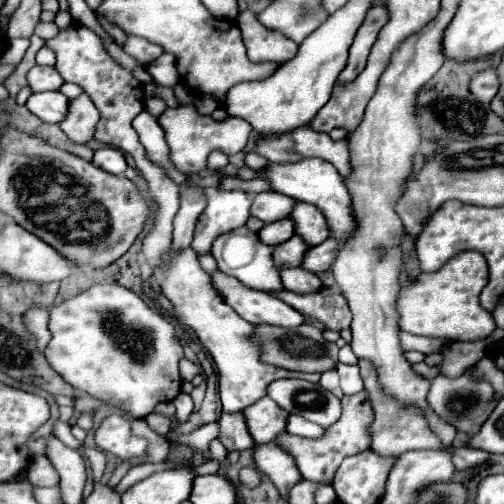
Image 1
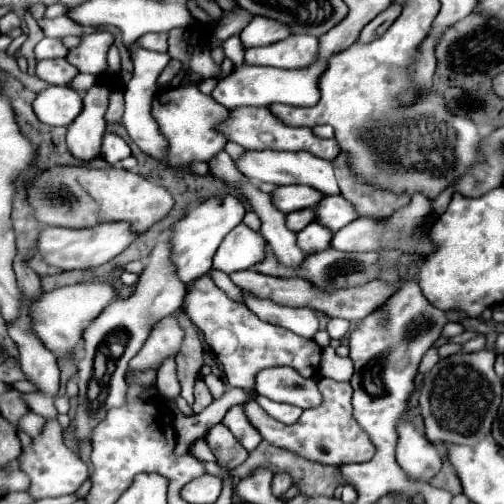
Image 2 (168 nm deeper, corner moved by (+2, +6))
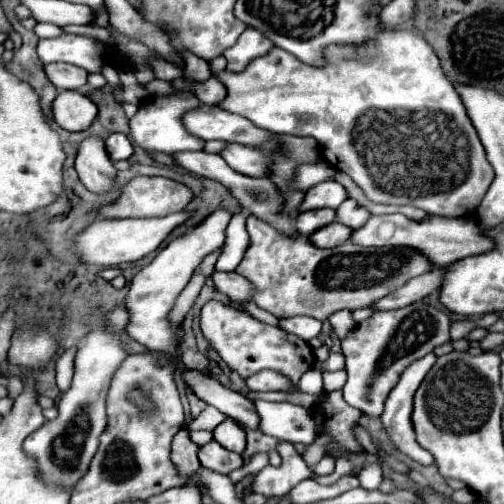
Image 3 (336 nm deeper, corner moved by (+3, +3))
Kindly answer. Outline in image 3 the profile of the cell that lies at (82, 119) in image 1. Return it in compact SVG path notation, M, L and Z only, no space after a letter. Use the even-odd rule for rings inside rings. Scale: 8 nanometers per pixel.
M88 136L78 146L74 168L82 184L92 192L106 192L112 188L116 178L116 168L110 162L104 140L100 136Z

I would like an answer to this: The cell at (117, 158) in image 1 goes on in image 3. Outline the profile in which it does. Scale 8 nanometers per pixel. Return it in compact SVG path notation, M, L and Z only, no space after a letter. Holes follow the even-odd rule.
M110 134L106 138L106 152L112 162L118 162L118 160L128 160L134 150L132 150L132 142L128 140L128 136Z

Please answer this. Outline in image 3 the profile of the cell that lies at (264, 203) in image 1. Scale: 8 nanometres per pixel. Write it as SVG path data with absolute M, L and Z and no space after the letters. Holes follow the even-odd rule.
M326 180L316 186L312 186L306 194L302 204L298 206L298 212L318 210L318 208L332 208L336 210L346 200L346 190L336 180Z

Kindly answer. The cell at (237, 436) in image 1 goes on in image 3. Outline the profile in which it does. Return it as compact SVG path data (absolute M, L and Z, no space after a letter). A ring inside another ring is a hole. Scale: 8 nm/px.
M210 440L208 444L204 444L198 452L198 458L200 458L202 466L216 470L220 474L228 474L228 472L232 472L244 464L240 454L222 448L216 440Z

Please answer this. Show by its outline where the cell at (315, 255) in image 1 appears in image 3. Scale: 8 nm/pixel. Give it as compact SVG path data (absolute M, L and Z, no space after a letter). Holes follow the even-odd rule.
M388 214L388 216L370 216L370 220L352 232L350 236L350 244L356 246L364 246L364 248L412 248L418 254L426 256L434 266L448 266L454 260L466 258L466 256L474 256L474 254L482 254L488 252L492 248L490 238L480 234L478 224L464 216L464 218L446 218L446 216L432 216L428 214L424 220L416 222L406 218L404 214Z

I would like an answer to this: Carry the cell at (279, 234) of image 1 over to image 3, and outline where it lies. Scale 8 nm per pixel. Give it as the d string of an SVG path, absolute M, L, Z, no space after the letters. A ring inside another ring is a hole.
M312 210L312 212L302 212L296 216L296 228L302 236L310 236L312 232L316 232L318 228L334 222L336 212L334 210Z

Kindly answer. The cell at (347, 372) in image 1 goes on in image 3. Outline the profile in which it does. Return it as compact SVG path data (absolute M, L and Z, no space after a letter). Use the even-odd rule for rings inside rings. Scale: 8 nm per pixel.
M336 370L336 372L322 372L324 374L324 388L326 392L332 390L340 390L346 382L346 372L344 370Z

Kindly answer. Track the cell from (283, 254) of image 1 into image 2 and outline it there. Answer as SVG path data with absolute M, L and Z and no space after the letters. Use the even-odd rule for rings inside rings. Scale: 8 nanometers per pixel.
M315 221L315 223L307 225L303 231L297 233L297 245L301 247L301 251L305 255L311 255L311 253L329 249L331 247L331 237L333 237L333 233L327 227L323 227L321 223Z

